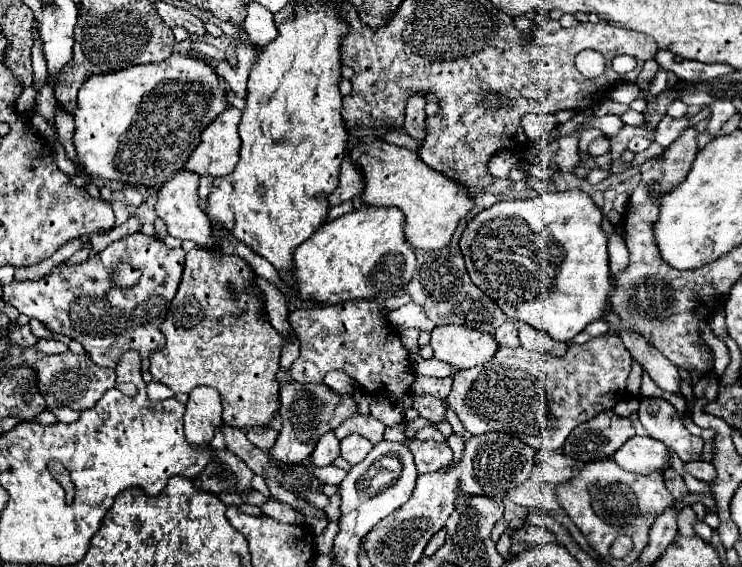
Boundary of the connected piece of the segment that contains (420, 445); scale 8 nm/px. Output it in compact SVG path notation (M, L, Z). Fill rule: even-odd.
M408 440L406 446L414 454L418 474L436 472L442 466L446 466L448 460L452 460L452 450L450 450L448 444L438 444L434 440L424 440L424 442Z

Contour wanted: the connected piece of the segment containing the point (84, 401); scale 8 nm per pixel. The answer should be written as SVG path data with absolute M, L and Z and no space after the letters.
M10 348L8 356L6 356L6 366L18 366L22 362L28 362L30 366L36 368L38 374L38 388L40 394L44 396L46 404L50 408L58 408L58 406L68 406L72 410L86 410L92 408L106 390L110 390L116 384L116 374L112 368L102 368L98 364L94 364L90 360L90 356L82 354L56 354L56 356L48 356L44 352L34 352L34 348Z

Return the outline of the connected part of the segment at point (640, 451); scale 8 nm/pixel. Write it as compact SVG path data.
M632 436L614 456L610 456L620 468L628 472L648 474L652 470L662 470L670 460L666 446L650 436Z

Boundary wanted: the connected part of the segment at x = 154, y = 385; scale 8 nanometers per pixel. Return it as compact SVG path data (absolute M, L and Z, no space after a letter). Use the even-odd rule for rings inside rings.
M150 382L148 386L148 398L150 400L164 400L164 398L170 398L170 396L174 396L174 392L168 388L168 386L164 386L162 382Z

